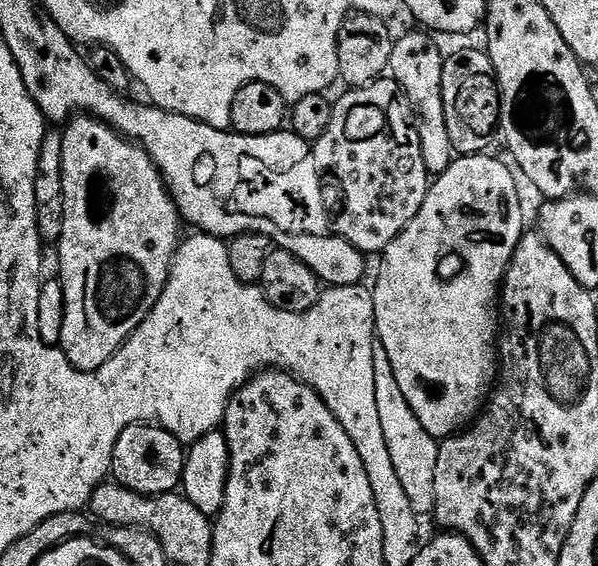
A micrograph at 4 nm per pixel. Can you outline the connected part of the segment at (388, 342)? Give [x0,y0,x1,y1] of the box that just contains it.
[372,155,527,439]

